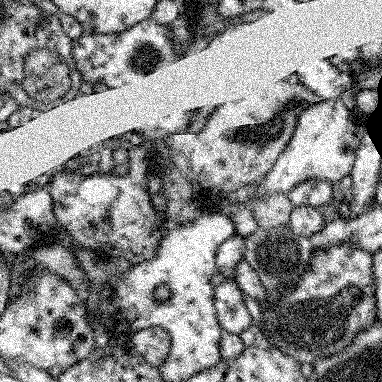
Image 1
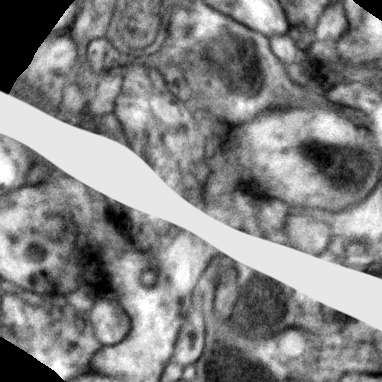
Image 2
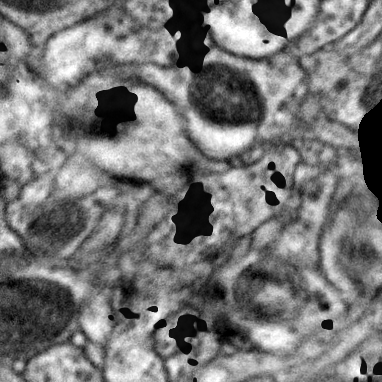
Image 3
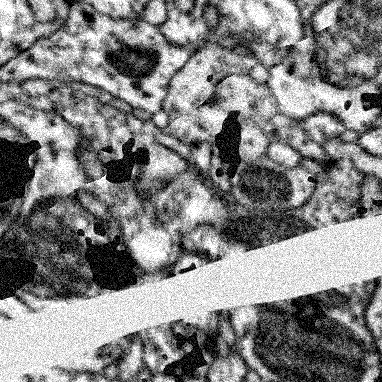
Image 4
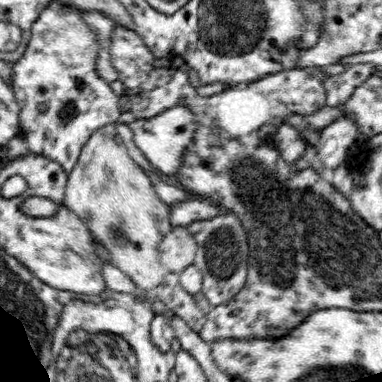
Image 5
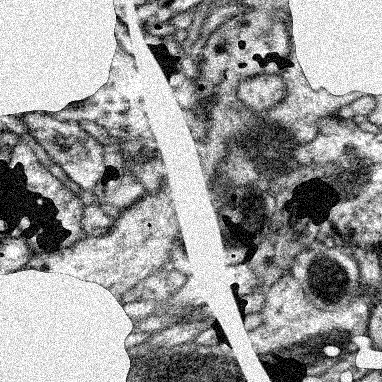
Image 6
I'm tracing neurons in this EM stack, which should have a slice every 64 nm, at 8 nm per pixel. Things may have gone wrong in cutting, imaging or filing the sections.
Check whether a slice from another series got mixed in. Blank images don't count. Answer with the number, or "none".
6

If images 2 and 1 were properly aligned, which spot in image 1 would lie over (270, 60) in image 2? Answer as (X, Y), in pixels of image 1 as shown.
(161, 30)

